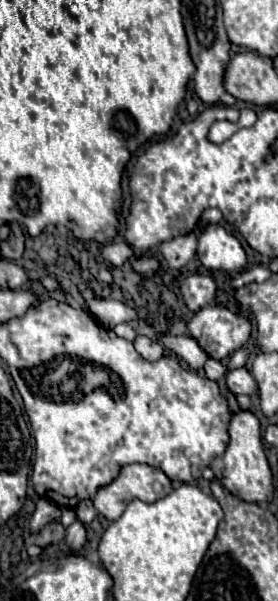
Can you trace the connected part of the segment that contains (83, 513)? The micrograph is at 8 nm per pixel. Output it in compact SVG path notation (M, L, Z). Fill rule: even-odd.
M82 499L82 501L76 505L76 515L78 515L78 521L80 521L80 523L84 523L84 525L92 523L94 517L96 517L96 509L94 509L92 501L90 501L90 499Z

